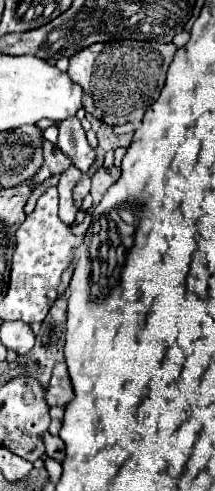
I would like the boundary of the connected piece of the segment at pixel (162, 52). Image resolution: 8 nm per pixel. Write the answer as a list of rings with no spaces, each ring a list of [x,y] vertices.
[[[103,42],[83,48],[69,60],[69,78],[83,88],[83,108],[103,120],[107,126],[119,126],[127,122],[141,122],[145,110],[159,98],[165,84],[167,66],[177,52],[175,44],[163,42]]]

